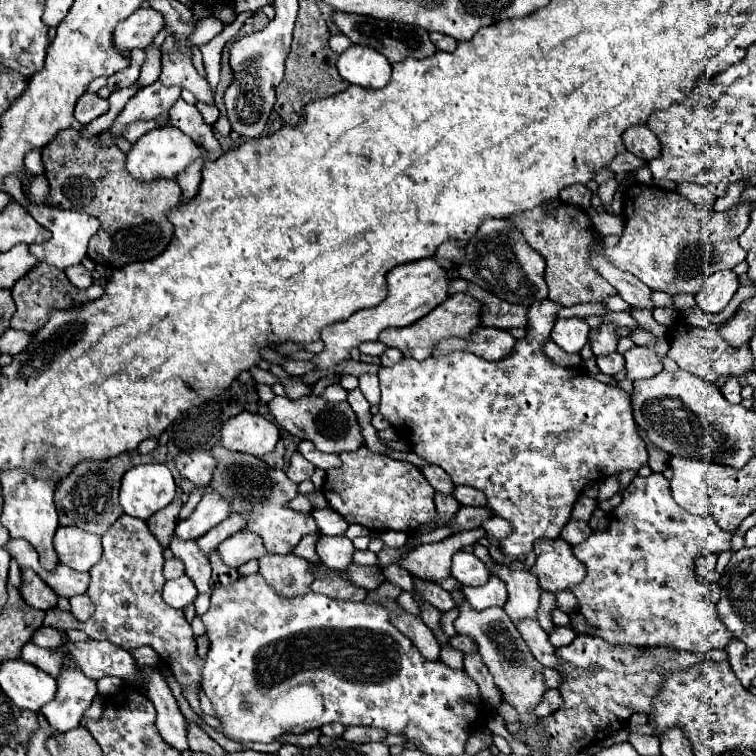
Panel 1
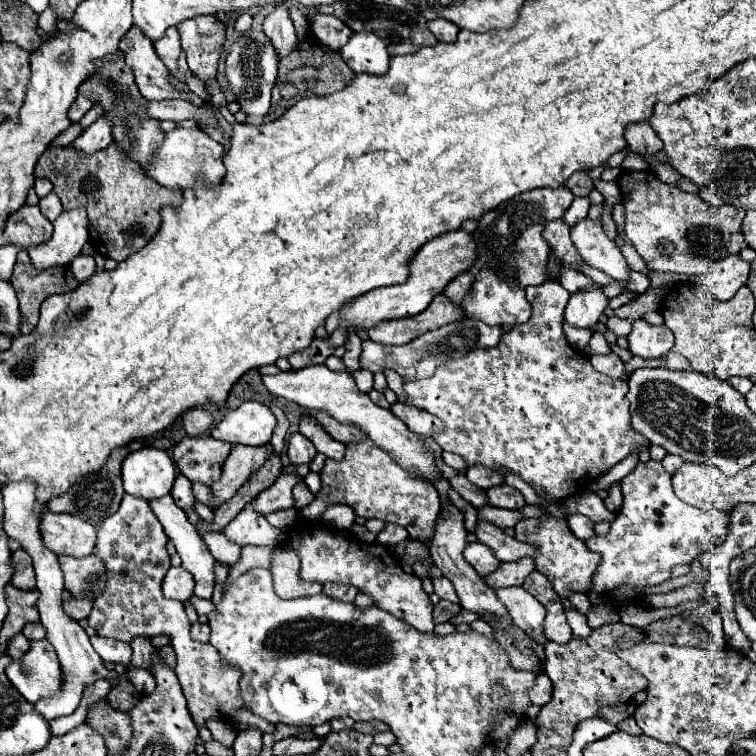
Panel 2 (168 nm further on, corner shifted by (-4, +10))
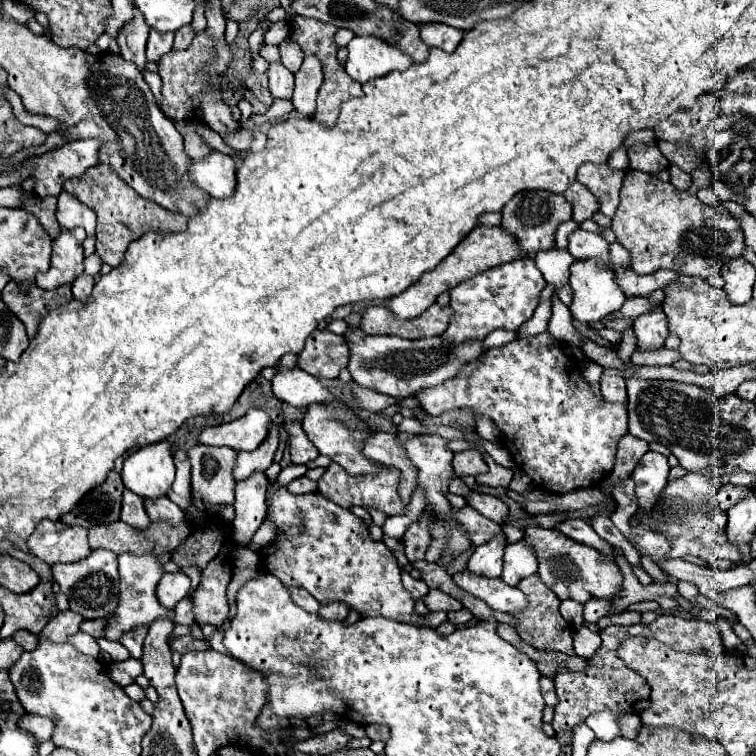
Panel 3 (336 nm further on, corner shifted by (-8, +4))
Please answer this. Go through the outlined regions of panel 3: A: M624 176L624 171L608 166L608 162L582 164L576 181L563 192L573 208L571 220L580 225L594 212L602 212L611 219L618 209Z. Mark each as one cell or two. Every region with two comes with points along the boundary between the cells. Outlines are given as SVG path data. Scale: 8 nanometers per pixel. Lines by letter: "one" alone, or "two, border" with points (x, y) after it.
A: two, border (576, 181), (579, 181), (595, 197), (598, 211)

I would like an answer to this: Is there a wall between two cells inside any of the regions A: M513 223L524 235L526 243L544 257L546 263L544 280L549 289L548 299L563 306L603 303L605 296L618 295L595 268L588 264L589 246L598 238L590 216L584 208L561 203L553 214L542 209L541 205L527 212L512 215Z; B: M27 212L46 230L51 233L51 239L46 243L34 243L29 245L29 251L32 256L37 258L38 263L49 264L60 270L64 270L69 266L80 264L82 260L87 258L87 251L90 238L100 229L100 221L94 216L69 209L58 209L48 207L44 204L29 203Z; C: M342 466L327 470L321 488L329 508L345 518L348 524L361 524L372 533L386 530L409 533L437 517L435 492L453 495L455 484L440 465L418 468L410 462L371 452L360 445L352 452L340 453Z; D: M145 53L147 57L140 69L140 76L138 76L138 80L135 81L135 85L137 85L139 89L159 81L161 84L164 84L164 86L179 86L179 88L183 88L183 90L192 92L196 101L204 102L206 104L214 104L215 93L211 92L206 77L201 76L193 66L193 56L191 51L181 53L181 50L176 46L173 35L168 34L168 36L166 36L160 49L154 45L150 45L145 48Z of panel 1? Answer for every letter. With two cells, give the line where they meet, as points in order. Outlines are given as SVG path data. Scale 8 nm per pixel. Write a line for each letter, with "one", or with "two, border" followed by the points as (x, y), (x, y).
A: one
B: one
C: two, border (419, 468), (419, 471), (435, 491)
D: two, border (159, 49), (160, 65), (159, 80)

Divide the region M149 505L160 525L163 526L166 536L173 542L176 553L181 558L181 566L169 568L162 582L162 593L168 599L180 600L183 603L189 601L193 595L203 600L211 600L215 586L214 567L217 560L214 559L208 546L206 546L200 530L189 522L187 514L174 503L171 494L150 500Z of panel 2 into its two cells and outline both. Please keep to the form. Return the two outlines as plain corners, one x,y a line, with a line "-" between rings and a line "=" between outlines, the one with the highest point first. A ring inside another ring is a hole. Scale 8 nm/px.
171,494
150,500
149,505
156,518
158,518
160,525
163,526
166,536
173,542
176,553
181,558
182,567
192,574
195,582
194,595
203,600
211,600
215,586
214,567
217,564
217,560
214,559
208,546
206,546
200,530
189,522
187,514
174,503
=
170,567
162,582
162,593
168,599
186,603
194,595
195,582
184,567

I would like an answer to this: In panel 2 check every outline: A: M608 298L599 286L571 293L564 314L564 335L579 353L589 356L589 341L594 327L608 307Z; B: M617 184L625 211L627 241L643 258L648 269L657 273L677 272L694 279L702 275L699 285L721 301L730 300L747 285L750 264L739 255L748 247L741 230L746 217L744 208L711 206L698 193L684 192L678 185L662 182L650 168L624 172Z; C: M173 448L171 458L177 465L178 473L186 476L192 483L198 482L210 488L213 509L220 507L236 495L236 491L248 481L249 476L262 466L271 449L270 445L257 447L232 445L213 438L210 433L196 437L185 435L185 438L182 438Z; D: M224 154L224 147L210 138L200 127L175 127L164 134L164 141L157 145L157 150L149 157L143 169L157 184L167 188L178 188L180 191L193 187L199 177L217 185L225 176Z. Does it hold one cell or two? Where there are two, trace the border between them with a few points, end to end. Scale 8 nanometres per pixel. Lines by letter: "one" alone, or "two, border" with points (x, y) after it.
A: two, border (564, 321), (574, 327), (593, 329)
B: two, border (738, 255), (731, 254), (721, 257), (702, 275)
C: two, border (233, 445), (221, 465), (219, 477), (209, 487)
D: one

